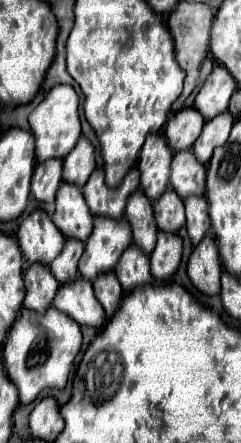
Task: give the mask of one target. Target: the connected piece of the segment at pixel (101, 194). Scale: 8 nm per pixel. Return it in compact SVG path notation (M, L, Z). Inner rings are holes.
M96 169L88 183L82 187L82 193L86 197L86 203L90 207L90 213L96 217L112 217L122 219L128 197L138 189L140 185L140 173L138 169L130 169L130 173L124 177L120 187L110 189L104 181L104 171Z

